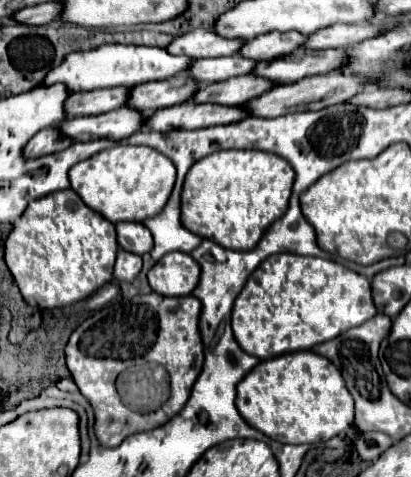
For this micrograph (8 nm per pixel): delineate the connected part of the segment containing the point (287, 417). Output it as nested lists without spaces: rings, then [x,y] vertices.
[[[313,350],[289,352],[259,362],[239,384],[235,406],[255,430],[283,444],[317,444],[353,424],[353,396],[341,372]]]

